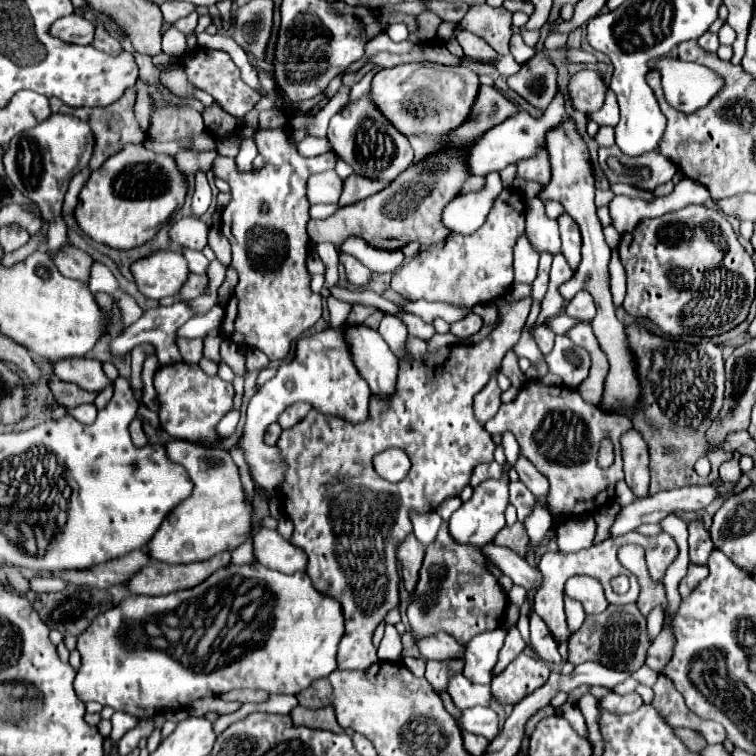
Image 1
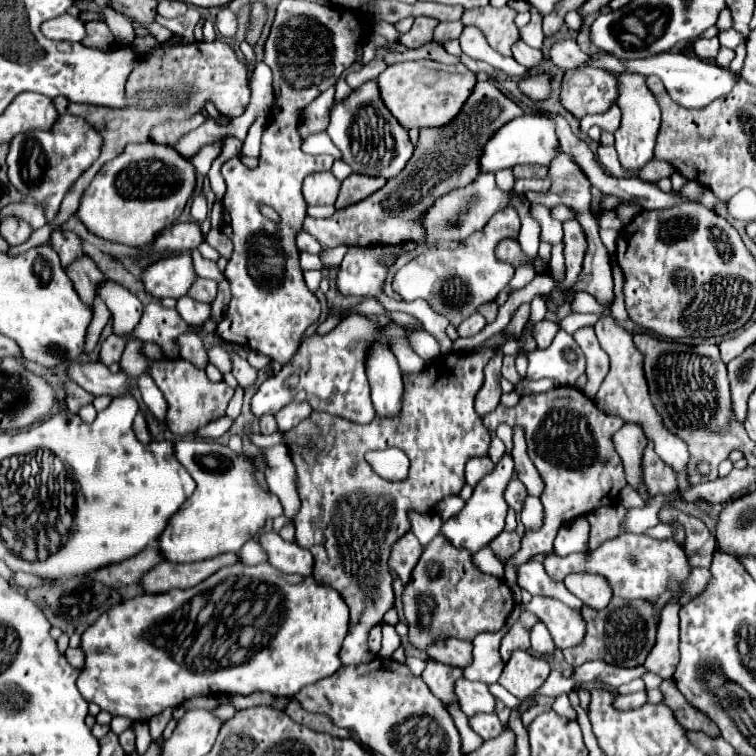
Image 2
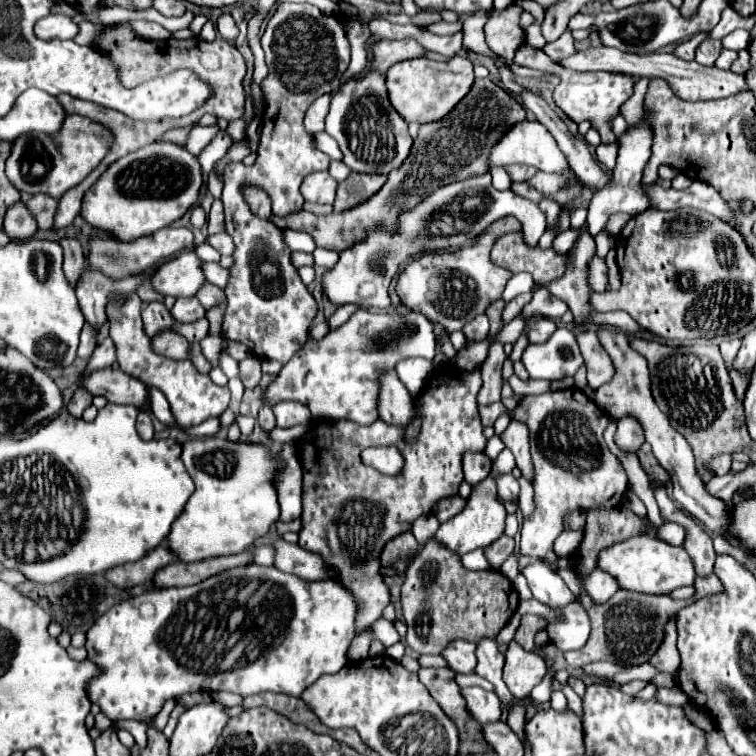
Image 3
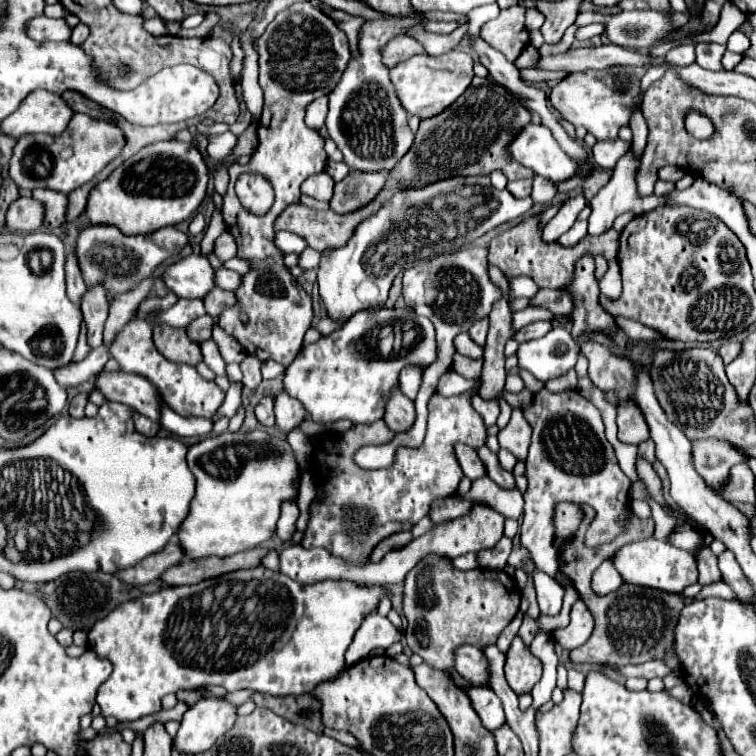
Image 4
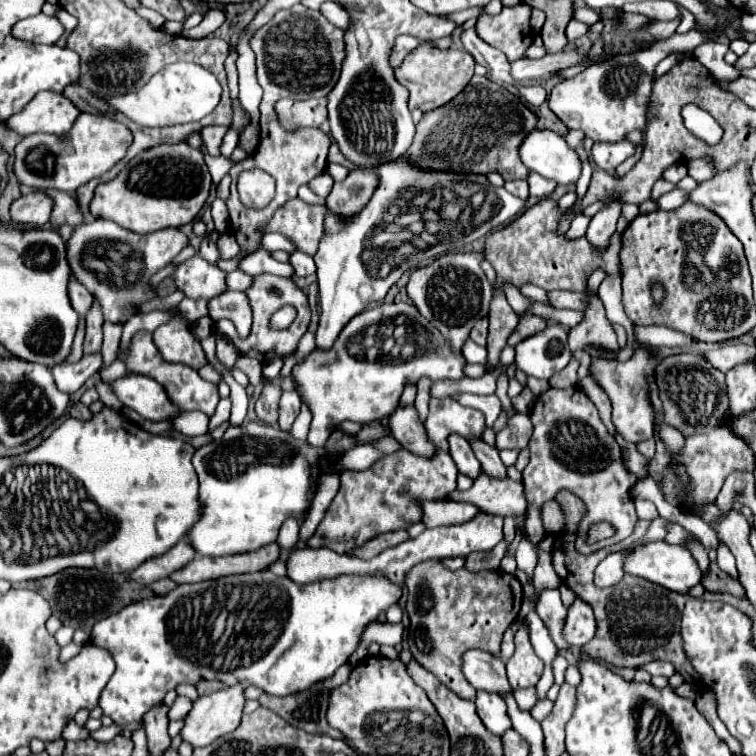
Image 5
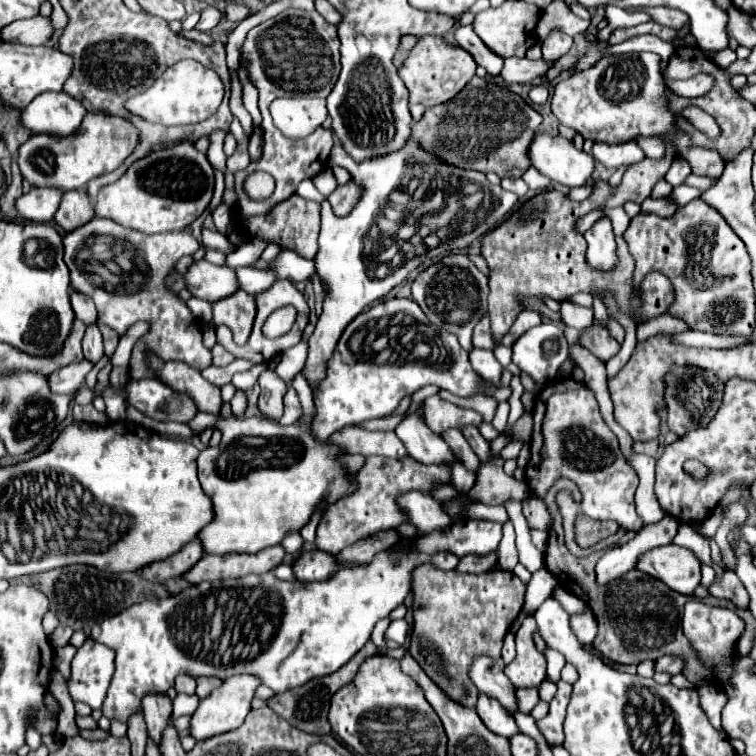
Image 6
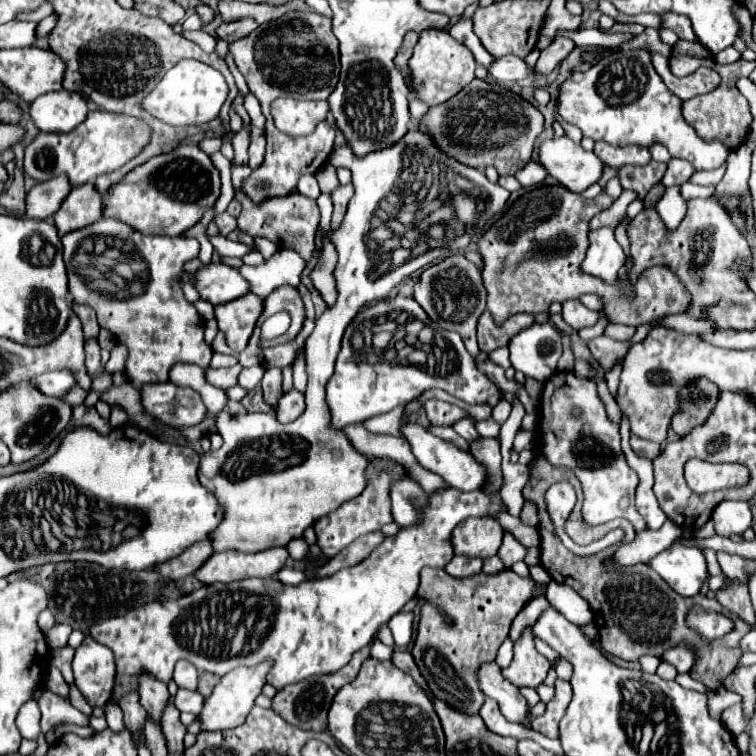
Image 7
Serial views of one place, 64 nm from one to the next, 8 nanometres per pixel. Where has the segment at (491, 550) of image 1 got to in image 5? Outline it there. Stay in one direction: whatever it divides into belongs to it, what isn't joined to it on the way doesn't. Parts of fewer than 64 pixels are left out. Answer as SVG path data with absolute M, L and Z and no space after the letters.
M546 590L540 598L540 604L536 606L536 614L542 618L544 626L550 632L552 642L556 644L558 650L570 650L570 644L566 642L562 628L564 628L564 618L566 618L566 608L560 600L560 592L558 590Z

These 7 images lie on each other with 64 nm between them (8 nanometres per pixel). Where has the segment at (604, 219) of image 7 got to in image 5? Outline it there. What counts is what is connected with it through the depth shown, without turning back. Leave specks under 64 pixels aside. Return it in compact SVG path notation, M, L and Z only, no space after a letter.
M578 214L578 216L572 220L572 224L570 224L568 232L566 232L566 238L574 240L574 238L580 238L580 236L584 236L584 232L586 232L588 224L590 224L590 216Z

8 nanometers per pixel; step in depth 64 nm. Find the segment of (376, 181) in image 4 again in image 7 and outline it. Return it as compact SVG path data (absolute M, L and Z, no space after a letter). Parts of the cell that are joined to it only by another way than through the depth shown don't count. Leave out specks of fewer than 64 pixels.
M346 184L346 186L338 186L334 192L332 192L332 202L334 202L334 216L332 216L332 226L340 226L342 218L344 218L344 212L346 212L346 206L350 202L354 194L354 188L352 184Z

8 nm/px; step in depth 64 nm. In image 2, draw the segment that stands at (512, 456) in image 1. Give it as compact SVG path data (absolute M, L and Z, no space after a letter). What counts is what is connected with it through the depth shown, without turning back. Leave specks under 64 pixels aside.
M498 424L496 436L506 444L506 450L512 452L512 428L508 424Z

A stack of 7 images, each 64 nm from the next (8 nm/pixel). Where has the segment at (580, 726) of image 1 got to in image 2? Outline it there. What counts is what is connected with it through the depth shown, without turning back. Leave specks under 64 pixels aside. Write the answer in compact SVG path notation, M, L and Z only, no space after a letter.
M562 694L562 696L558 696L558 698L554 700L552 710L554 710L556 714L560 714L560 716L566 716L566 718L576 720L576 712L574 712L574 708L570 706L570 702L568 702L568 696L566 696L566 694Z

